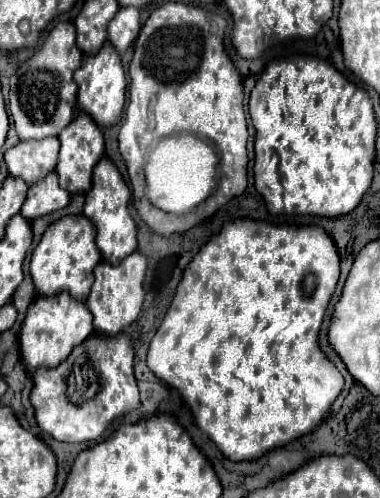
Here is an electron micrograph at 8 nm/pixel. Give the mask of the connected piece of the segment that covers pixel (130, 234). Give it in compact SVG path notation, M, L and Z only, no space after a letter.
M103 157L99 161L99 165L95 167L93 187L87 193L83 213L97 227L95 243L103 255L103 261L107 261L107 263L119 263L119 261L123 261L123 257L127 257L129 253L133 253L137 249L137 227L129 215L129 203L131 203L131 191L129 191L127 183L123 181L115 163L109 157Z

